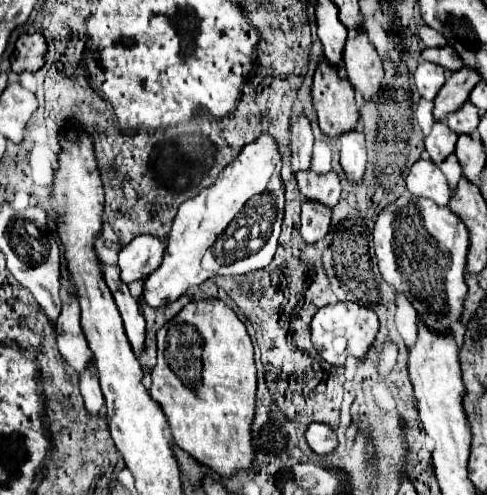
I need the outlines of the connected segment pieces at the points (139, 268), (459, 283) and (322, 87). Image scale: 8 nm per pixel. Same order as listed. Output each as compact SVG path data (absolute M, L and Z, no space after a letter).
M264 134L256 142L246 144L238 158L220 172L214 186L204 188L178 208L172 230L166 236L166 250L160 238L148 234L136 236L130 244L122 246L118 260L120 280L126 284L144 280L144 302L150 308L160 308L210 276L236 276L266 268L276 252L284 218L280 166L282 160L272 136Z
M400 198L386 206L374 226L374 250L384 280L394 292L404 292L416 308L420 320L434 332L444 332L462 314L462 302L466 298L466 252L468 252L468 230L464 222L450 212L446 206L436 206L428 198Z
M320 62L314 72L312 82L314 108L318 112L320 128L326 136L340 136L356 128L358 106L354 100L354 90L346 76L336 74L328 62Z

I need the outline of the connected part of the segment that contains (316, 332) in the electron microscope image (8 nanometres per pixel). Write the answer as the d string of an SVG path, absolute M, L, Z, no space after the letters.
M356 302L328 304L322 310L318 310L312 318L312 344L328 364L344 366L344 360L348 356L362 358L366 354L376 336L376 330L378 330L378 318L372 310L366 310Z

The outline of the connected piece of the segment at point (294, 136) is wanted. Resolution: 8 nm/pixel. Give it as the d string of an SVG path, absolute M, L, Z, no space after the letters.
M298 114L296 122L290 124L290 142L292 142L292 170L306 170L312 158L312 128L306 114Z

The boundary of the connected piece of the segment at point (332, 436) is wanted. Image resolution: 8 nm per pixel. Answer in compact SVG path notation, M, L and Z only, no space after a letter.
M314 422L308 426L306 430L306 440L308 440L308 446L320 454L320 456L328 456L332 454L336 448L338 448L338 436L336 436L336 430L330 428L328 424L324 422Z

